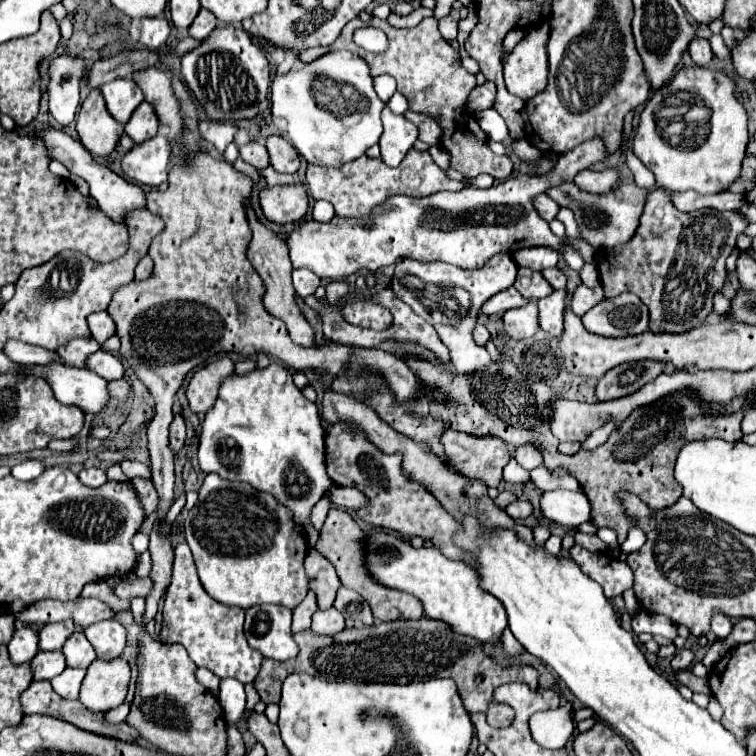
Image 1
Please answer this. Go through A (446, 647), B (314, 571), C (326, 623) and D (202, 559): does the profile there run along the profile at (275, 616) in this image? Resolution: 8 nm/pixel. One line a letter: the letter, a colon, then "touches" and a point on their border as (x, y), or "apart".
A: touches (286, 659)
B: apart
C: apart
D: touches (270, 603)

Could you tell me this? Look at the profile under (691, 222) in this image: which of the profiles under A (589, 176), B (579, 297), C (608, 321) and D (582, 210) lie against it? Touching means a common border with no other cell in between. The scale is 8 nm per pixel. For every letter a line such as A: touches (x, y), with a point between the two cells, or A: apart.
A: apart
B: touches (603, 290)
C: touches (639, 299)
D: touches (638, 223)

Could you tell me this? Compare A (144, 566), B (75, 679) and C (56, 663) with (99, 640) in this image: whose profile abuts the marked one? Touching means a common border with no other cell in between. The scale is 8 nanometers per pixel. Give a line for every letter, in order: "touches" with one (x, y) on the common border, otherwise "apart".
A: apart
B: apart
C: apart

